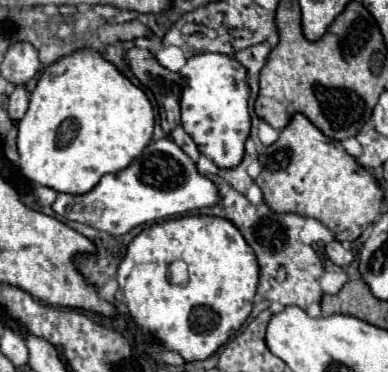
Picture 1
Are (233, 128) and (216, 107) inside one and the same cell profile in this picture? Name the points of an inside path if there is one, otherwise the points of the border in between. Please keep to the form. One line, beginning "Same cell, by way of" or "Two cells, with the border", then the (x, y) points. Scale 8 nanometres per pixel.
Same cell, by way of (225, 115)

